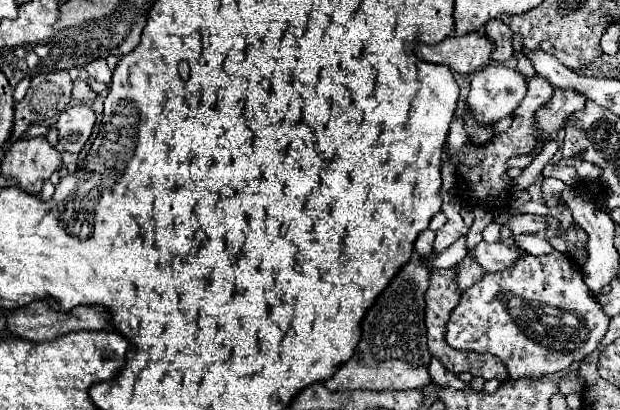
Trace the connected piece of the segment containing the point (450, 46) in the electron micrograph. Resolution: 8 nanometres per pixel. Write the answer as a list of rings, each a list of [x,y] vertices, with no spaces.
[[[465,33],[461,37],[453,35],[441,43],[427,45],[419,43],[415,55],[429,63],[447,65],[457,73],[473,73],[491,63],[493,43],[481,33]]]

